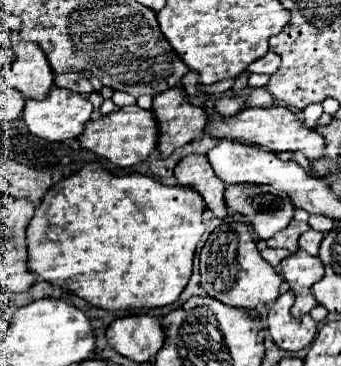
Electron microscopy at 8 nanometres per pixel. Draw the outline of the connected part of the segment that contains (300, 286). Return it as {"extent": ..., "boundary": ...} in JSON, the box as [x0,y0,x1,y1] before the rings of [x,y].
{"extent":[281,250,323,316],"boundary":[[[299,250],[281,262],[281,276],[295,292],[295,304],[291,308],[293,316],[307,314],[317,306],[317,300],[311,294],[311,286],[321,280],[323,274],[323,262],[317,256],[305,254],[305,250]]]}

